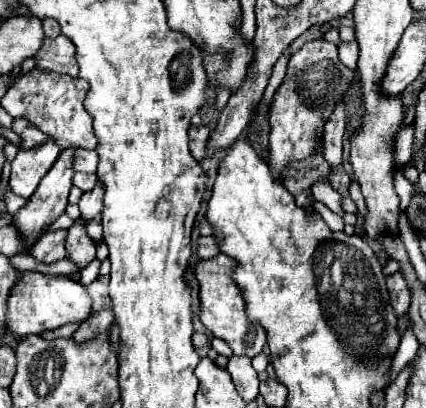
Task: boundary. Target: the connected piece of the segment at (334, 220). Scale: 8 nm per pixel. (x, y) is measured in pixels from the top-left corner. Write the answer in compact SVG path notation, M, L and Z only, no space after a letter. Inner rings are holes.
M314 201L313 208L319 212L333 232L343 231L345 223L341 216L334 214L326 205L319 201Z

